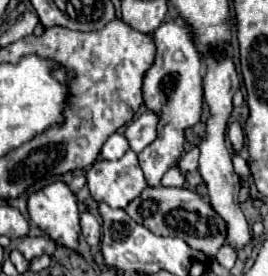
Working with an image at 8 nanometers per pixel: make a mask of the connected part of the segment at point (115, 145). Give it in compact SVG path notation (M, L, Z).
M115 132L107 138L107 142L103 144L103 150L101 150L101 158L103 160L119 160L125 152L129 150L129 142L125 140L123 134Z

